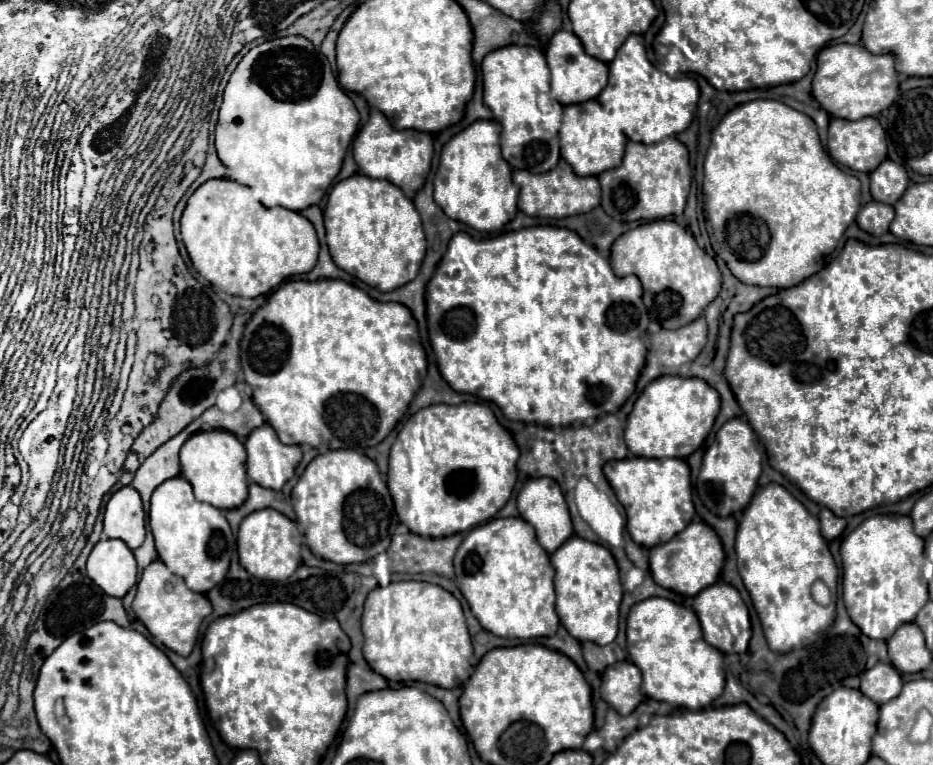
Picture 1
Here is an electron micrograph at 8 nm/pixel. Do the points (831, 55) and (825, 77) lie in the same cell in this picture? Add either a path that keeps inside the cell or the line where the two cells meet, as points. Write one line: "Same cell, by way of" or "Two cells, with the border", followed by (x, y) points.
Same cell, by way of (831, 68)

